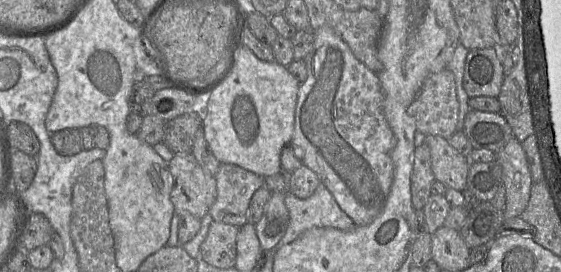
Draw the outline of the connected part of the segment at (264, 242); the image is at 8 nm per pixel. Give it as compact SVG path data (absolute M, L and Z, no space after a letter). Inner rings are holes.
M272 192L260 221L255 226L260 246L264 252L275 248L289 225L289 211L285 205L287 193Z

